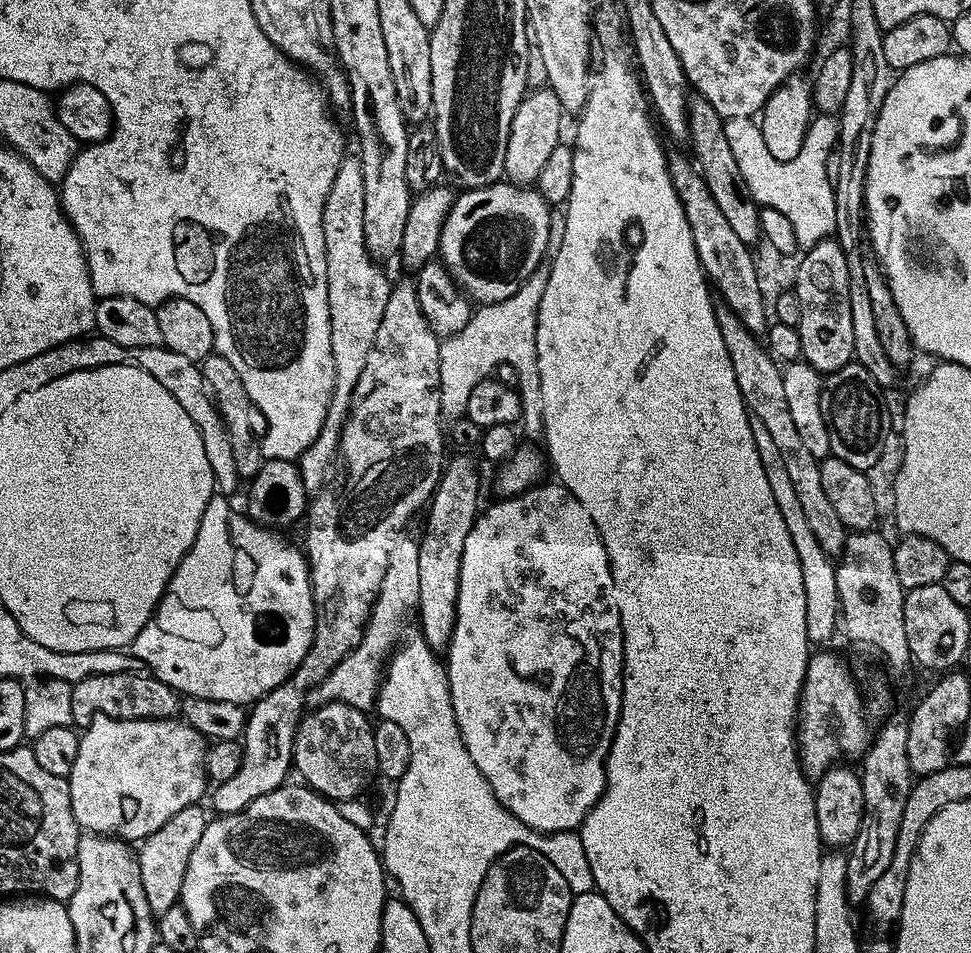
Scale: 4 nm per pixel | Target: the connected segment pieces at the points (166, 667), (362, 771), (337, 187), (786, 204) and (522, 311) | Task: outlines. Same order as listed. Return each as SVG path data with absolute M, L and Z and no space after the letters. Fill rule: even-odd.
M213 495L212 501L206 506L206 510L200 519L198 534L194 538L190 550L184 555L180 565L176 567L176 572L172 576L171 582L168 583L163 598L157 604L156 611L146 622L146 626L142 626L140 633L133 638L130 652L133 657L140 660L141 665L151 675L156 676L162 682L166 682L166 686L170 686L177 694L251 706L262 699L270 690L274 690L278 685L284 683L306 658L314 639L316 601L312 599L312 574L305 553L301 549L299 552L298 549L283 544L276 537L279 535L273 529L261 528L259 524L249 520L243 511L235 512L223 499L227 500L223 495Z
M321 703L301 719L296 727L296 738L292 741L292 758L295 771L300 771L299 779L319 796L333 802L356 800L368 788L368 783L378 776L378 758L374 750L374 724L368 721L363 711L342 703Z
M345 158L330 188L330 194L324 207L322 230L326 242L326 274L328 275L328 301L330 302L330 346L334 354L336 385L332 391L332 401L324 419L318 438L300 455L299 466L303 488L309 494L315 494L325 487L332 464L340 452L340 439L344 423L352 408L352 392L356 389L358 378L370 358L382 314L386 310L388 296L393 285L388 284L379 263L368 254L364 237L364 211L366 194L360 161Z
M817 115L808 126L798 158L790 162L778 162L770 150L764 148L760 125L752 118L734 118L724 121L726 138L734 153L734 162L742 170L742 178L757 205L772 207L784 214L793 226L801 249L813 248L818 242L829 239L835 233L834 189L827 182L826 160L837 147L838 131L835 115Z
M537 270L527 282L501 304L477 307L458 334L447 337L440 346L440 411L445 417L465 415L470 390L489 379L499 364L509 364L520 375L519 387L535 393L540 386L536 365L536 323L542 290L546 290L547 271Z

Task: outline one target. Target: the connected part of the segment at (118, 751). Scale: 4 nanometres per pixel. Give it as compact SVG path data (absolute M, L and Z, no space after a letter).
M98 715L92 719L92 723L87 725L80 732L80 745L78 746L78 758L74 758L74 770L66 778L69 784L70 806L73 817L79 827L88 834L99 834L101 836L115 836L125 842L142 842L158 826L170 822L178 810L186 810L186 806L200 804L200 795L204 792L206 777L204 774L204 754L206 751L206 737L198 730L194 730L187 722L180 718L169 718L166 720L116 720L112 716Z

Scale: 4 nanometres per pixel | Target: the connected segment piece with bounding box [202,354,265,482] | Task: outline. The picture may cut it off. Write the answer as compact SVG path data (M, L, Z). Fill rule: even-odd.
M213 354L203 361L204 383L210 389L210 395L219 411L220 419L230 438L230 450L234 450L234 470L241 481L251 482L264 464L264 455L260 449L262 439L262 417L256 405L246 394L238 370L226 362L219 354Z

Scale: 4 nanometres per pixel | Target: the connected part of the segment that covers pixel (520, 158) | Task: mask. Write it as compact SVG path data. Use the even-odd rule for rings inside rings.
M547 86L534 88L520 101L518 110L514 110L514 122L510 122L510 138L506 138L506 162L504 163L503 179L507 183L517 184L519 188L531 188L535 185L538 174L542 174L542 166L546 163L546 158L550 158L552 151L562 143L560 123L566 119L564 107L558 102L558 98L553 94L551 88Z

